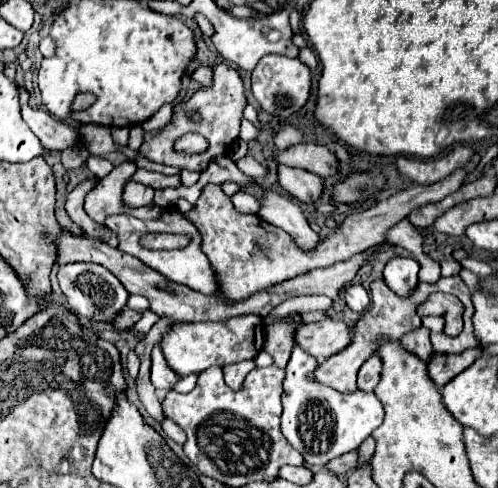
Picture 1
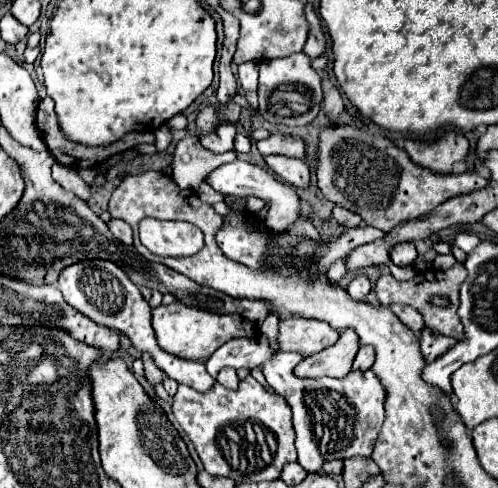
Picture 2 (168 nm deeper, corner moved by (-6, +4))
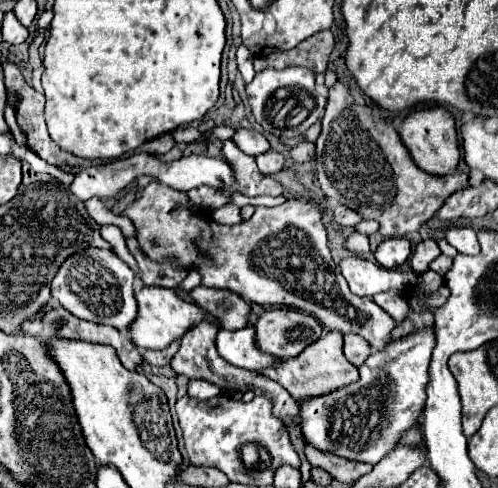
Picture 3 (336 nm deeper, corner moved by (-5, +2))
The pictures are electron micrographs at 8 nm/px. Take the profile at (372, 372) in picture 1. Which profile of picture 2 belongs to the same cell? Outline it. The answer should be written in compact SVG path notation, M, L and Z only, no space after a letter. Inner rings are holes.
M361 346L357 352L357 358L353 362L353 370L365 372L373 366L373 362L375 362L375 350L371 346Z

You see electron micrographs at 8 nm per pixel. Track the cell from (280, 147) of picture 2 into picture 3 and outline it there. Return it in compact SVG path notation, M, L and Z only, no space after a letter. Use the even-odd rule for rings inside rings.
M236 128L234 136L230 140L244 154L250 154L250 156L258 156L258 154L264 154L268 150L268 140L264 138L264 134L254 132L254 130L248 130L248 128Z

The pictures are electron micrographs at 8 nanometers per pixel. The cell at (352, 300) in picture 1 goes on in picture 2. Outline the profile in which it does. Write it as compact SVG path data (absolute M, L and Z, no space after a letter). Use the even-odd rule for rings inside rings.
M365 276L353 278L353 282L347 288L347 294L355 300L367 300L367 294L371 292L371 282Z

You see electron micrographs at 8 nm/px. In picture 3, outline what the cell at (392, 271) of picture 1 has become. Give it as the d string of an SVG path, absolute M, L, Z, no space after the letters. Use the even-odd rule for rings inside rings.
M388 238L376 248L376 262L384 268L398 268L410 256L410 242L406 238Z

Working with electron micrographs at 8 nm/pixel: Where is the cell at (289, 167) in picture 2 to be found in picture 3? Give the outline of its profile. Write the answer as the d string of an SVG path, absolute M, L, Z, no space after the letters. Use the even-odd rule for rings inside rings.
M268 150L266 154L258 154L256 156L256 166L262 174L276 174L282 170L286 158L280 154L280 152L272 152Z

